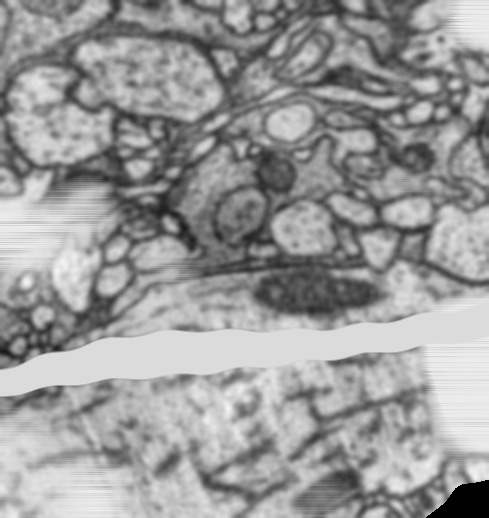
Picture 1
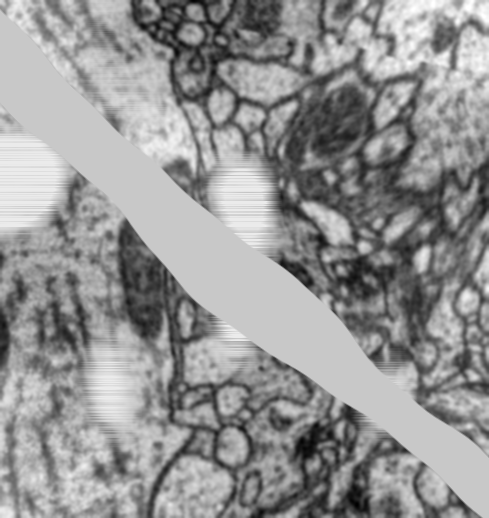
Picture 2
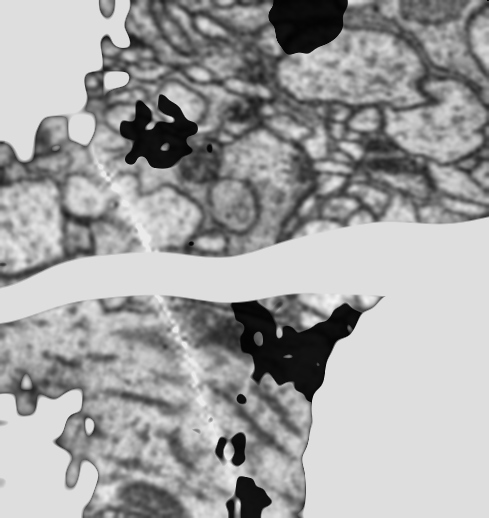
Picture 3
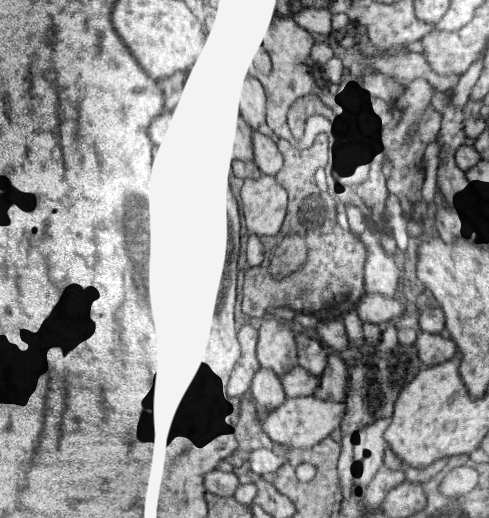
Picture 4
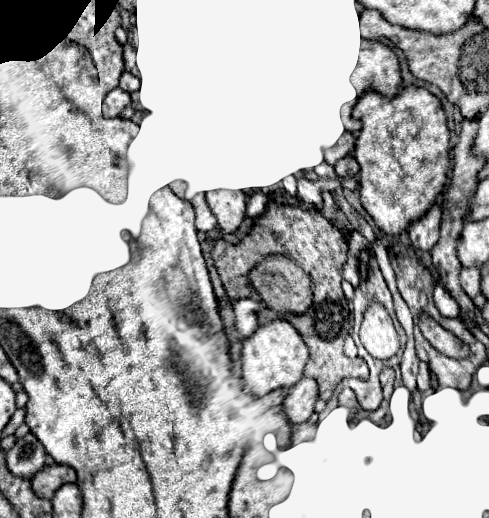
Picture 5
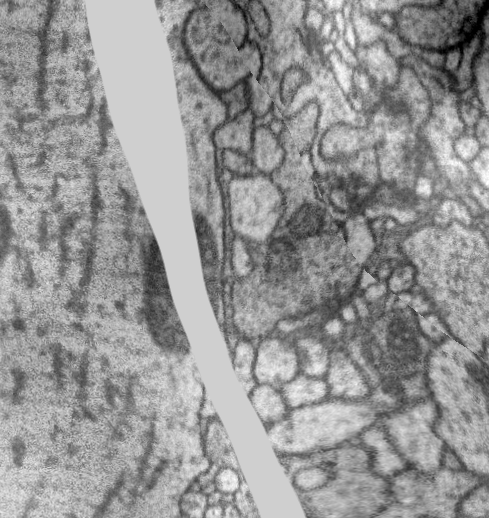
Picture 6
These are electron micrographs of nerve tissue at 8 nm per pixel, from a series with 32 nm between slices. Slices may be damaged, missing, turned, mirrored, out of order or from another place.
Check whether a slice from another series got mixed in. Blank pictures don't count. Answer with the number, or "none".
none

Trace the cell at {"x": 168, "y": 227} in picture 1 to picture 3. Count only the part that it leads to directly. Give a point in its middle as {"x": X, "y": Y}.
{"x": 311, "y": 201}

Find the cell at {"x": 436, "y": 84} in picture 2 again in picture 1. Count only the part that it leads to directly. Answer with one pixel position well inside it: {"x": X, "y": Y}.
{"x": 152, "y": 77}

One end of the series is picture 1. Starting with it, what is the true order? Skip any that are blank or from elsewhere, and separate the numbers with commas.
1, 5, 3, 4, 6, 2

